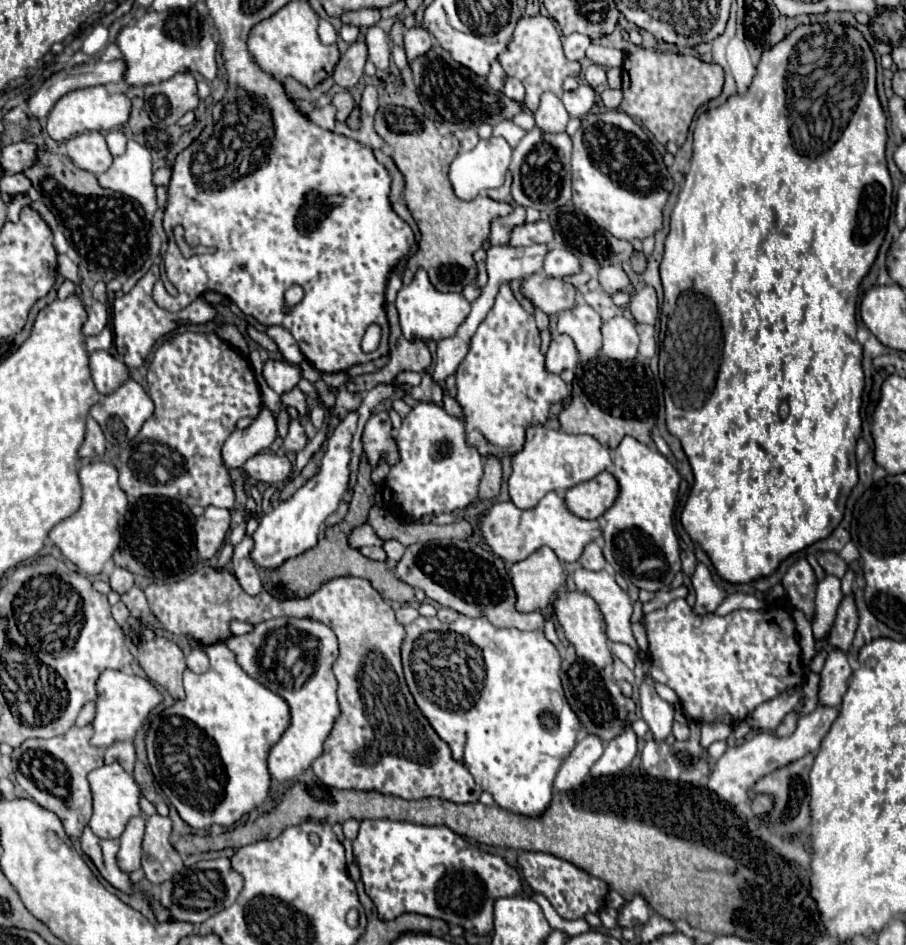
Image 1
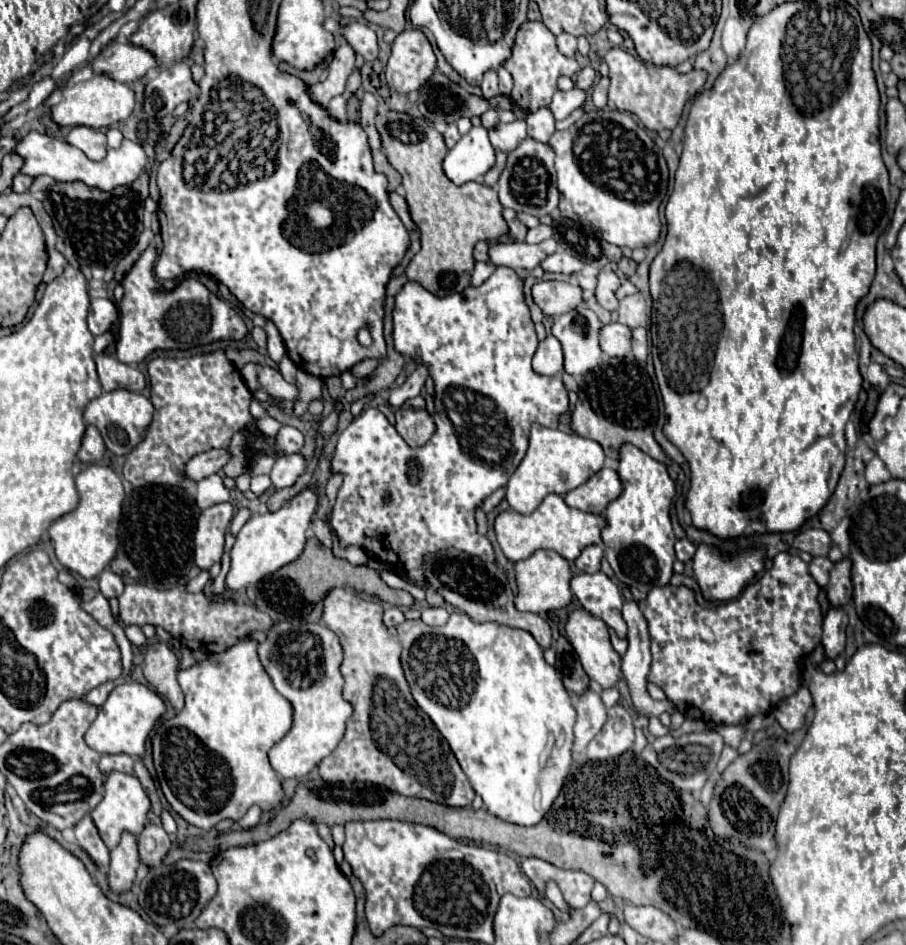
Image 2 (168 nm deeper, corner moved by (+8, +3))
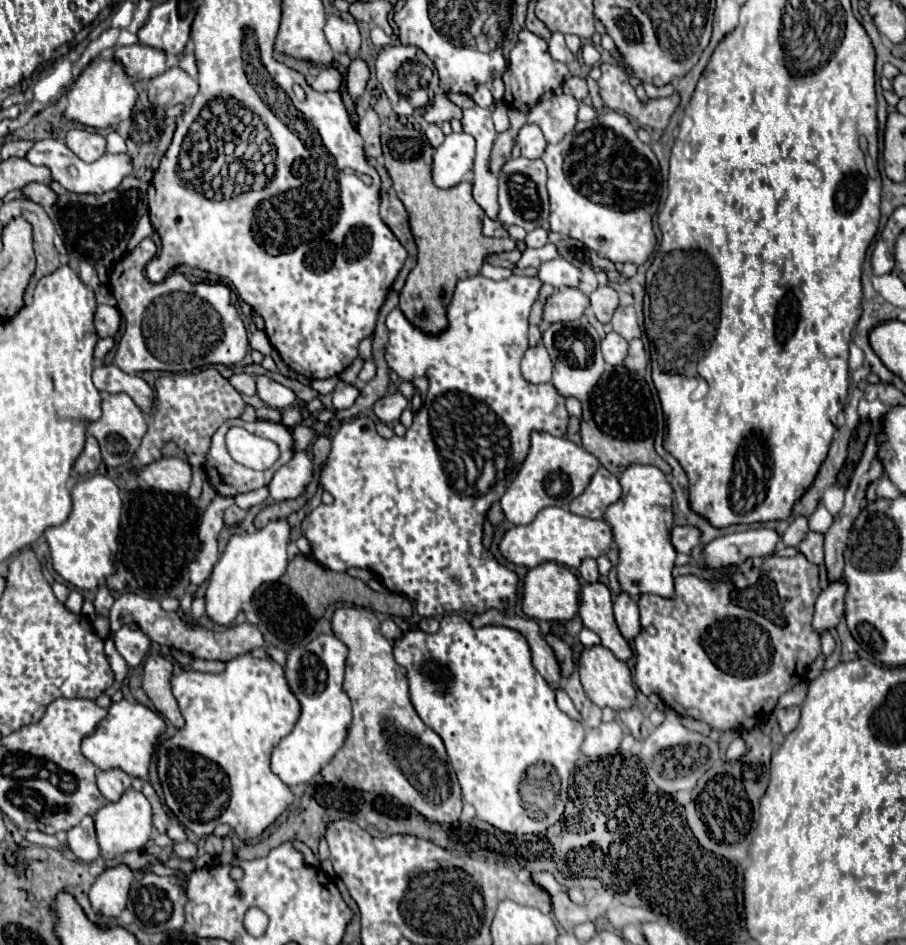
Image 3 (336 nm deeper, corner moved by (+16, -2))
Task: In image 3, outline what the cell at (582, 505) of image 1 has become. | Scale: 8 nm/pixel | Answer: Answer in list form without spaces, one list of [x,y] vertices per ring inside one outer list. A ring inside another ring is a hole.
[[[604,466],[592,476],[584,494],[570,502],[570,512],[586,518],[604,518],[606,508],[620,498],[618,476],[608,472]]]

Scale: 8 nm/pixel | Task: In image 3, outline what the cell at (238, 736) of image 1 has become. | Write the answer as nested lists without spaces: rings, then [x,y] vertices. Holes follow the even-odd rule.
[[[244,654],[230,660],[220,674],[184,670],[172,678],[172,692],[186,724],[158,750],[158,776],[168,808],[200,838],[210,836],[218,824],[232,826],[242,842],[260,836],[294,802],[290,786],[270,770],[272,750],[300,718],[300,702],[288,686],[284,668],[274,660],[256,660]]]

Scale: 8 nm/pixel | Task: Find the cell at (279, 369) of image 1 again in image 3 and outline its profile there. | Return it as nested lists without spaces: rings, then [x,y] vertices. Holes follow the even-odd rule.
[[[258,376],[256,378],[256,386],[258,386],[260,400],[264,404],[268,404],[270,408],[284,410],[284,408],[290,408],[296,402],[296,394],[290,388],[270,380],[268,376]]]

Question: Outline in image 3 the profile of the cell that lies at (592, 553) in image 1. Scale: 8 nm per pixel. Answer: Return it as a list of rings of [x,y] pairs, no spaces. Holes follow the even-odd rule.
[[[584,558],[584,562],[580,564],[580,574],[586,582],[598,582],[598,566],[596,566],[596,560],[594,558]]]

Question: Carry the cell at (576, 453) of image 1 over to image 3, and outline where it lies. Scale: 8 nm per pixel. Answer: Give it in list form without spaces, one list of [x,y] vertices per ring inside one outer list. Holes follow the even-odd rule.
[[[532,432],[530,452],[522,462],[518,476],[500,500],[506,520],[514,526],[530,524],[536,518],[536,514],[546,506],[568,508],[568,504],[584,492],[584,488],[590,484],[592,474],[598,468],[598,458],[586,452],[582,446],[570,442],[568,438],[556,438],[548,432]]]

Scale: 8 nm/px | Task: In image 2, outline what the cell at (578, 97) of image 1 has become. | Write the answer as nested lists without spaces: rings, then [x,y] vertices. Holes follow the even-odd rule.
[[[578,87],[570,91],[556,91],[550,103],[550,111],[554,113],[556,119],[566,119],[574,109],[584,105],[584,99],[586,99],[586,93]]]

